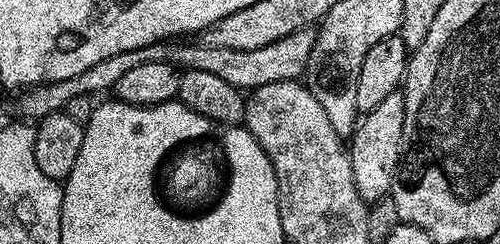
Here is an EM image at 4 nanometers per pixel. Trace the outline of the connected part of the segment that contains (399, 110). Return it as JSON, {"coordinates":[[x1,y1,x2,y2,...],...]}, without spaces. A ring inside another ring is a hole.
{"coordinates":[[402,91,389,94,381,103,369,110,358,121,357,127,349,137,349,151,353,166,353,182,357,186,357,194,368,202,386,200,390,197,391,187,395,181,395,171,399,169,399,158,403,154,403,131,405,130,405,98]]}

